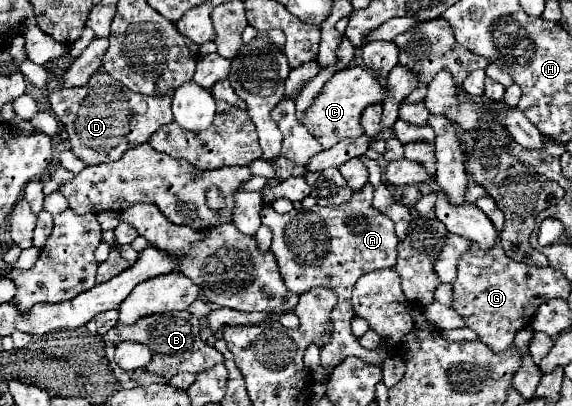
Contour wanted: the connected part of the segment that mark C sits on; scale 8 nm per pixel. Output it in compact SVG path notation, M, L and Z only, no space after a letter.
M351 66L345 70L339 70L331 76L331 80L323 86L319 96L315 98L313 106L303 116L303 126L309 128L309 132L321 142L323 148L335 146L343 138L359 138L365 134L361 126L361 114L367 106L383 102L387 96L387 88L373 78L365 68Z

